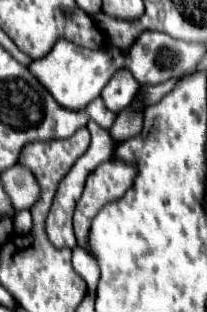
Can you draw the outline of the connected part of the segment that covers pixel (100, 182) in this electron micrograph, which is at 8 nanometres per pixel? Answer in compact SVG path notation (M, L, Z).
M109 159L109 161L101 163L95 171L91 171L91 175L87 177L83 195L77 201L75 215L73 215L73 231L75 231L75 237L77 237L77 245L85 247L87 253L91 253L91 249L89 249L89 229L91 229L93 217L103 209L103 205L107 205L113 199L119 199L121 195L125 195L125 191L133 185L135 175L137 175L137 167L135 165L119 161L119 159Z

